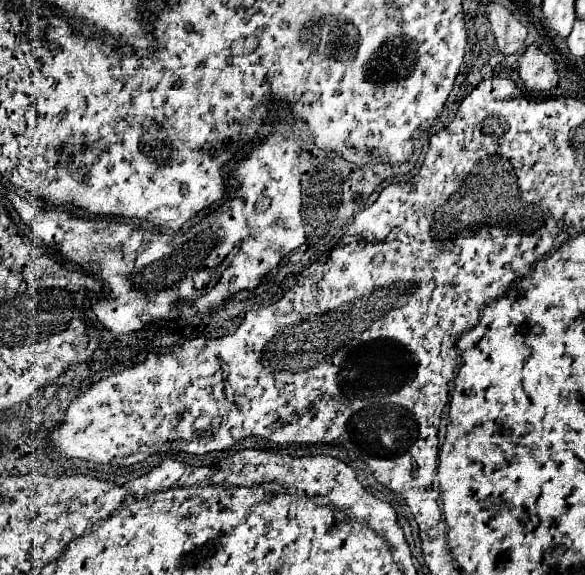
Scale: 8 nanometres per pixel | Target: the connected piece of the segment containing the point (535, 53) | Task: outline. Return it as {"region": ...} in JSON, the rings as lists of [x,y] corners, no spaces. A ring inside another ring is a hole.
{"region":[[[528,45],[518,59],[518,75],[528,89],[552,89],[558,85],[556,63],[536,45]]]}

